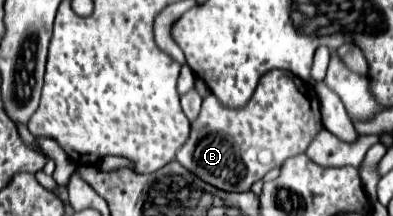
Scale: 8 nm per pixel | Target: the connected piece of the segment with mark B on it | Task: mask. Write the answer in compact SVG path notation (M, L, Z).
M268 71L242 109L228 109L214 95L202 101L202 111L192 123L192 133L176 159L202 181L222 191L248 191L270 169L280 167L288 157L306 151L314 133L324 129L314 87L290 71Z

